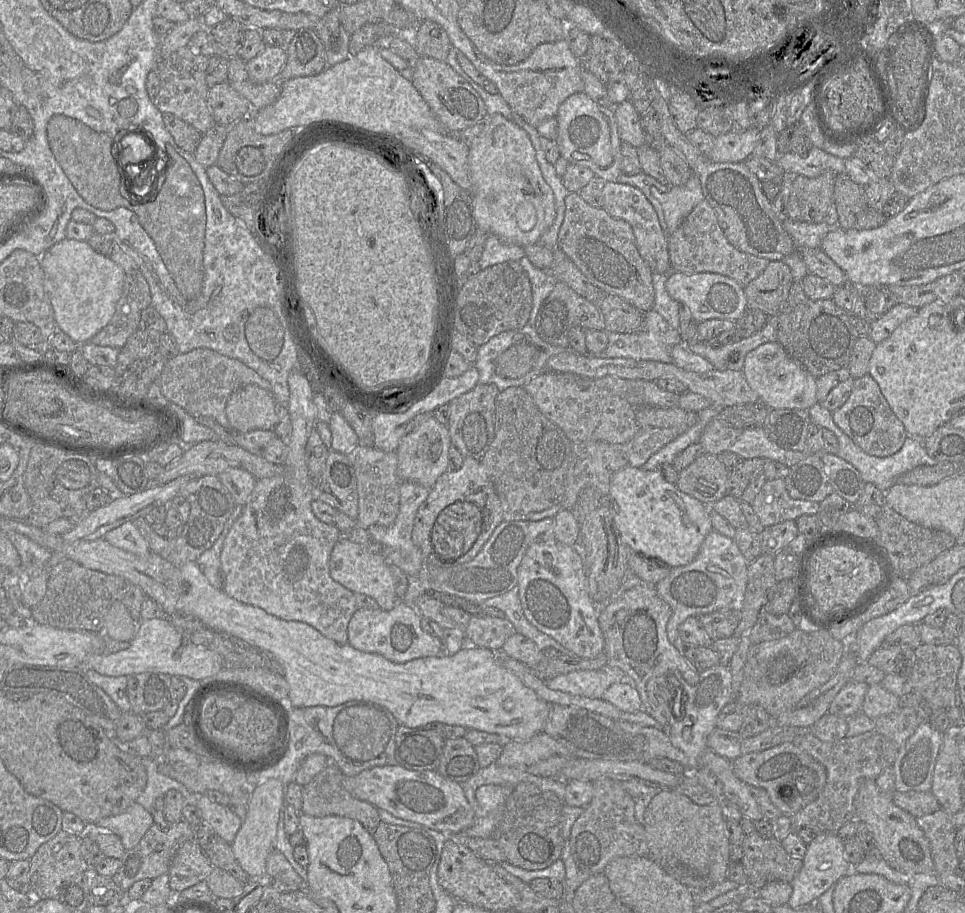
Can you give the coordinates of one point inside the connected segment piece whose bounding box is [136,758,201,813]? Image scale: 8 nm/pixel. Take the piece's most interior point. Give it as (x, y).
(158, 784)

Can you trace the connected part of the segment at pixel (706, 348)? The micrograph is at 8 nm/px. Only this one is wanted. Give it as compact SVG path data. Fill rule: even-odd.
M770 316L760 331L732 344L711 346L704 342L685 342L685 345L692 353L707 359L713 370L742 371L745 356L767 342L777 342L777 316Z

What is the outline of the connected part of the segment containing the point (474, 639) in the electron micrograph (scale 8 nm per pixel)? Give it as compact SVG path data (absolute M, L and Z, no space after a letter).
M471 617L464 628L465 640L468 644L499 650L506 639L516 634L513 624L504 618Z

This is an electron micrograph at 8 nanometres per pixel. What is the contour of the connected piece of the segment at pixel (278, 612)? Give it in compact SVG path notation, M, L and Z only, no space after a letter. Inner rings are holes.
M293 369L287 381L290 392L287 409L292 424L292 431L287 440L287 458L279 474L257 480L242 514L234 522L224 541L220 565L222 589L240 602L262 608L283 620L305 622L325 637L339 644L347 644L348 624L358 606L354 593L334 581L329 570L331 552L343 535L334 524L320 521L311 508L314 500L313 479L305 461L305 447L318 422L313 392L310 383L299 369Z

